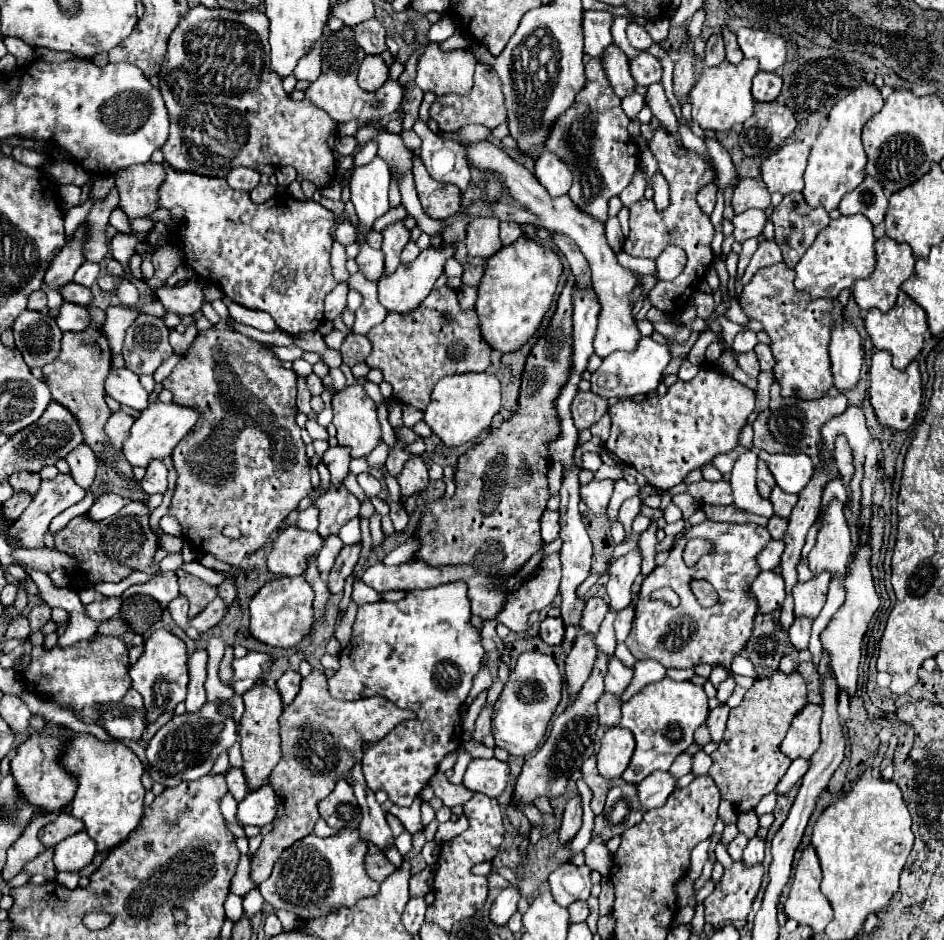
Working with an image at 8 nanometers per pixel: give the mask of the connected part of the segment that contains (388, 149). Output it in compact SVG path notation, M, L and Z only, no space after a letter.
M364 125L364 127L360 127L358 133L356 133L356 141L358 141L360 147L366 145L366 143L370 143L370 141L376 141L376 145L378 145L378 157L388 163L392 175L396 177L396 181L398 181L398 191L400 191L400 195L402 195L402 205L404 205L406 211L416 219L418 229L424 231L424 233L428 233L430 237L442 235L442 233L444 233L444 227L448 227L450 221L454 221L454 219L458 217L458 213L454 213L450 219L434 221L434 219L430 219L430 217L422 211L422 205L420 205L420 199L418 199L418 193L416 193L416 185L414 185L414 175L412 175L412 159L416 157L416 153L406 147L406 143L402 141L402 137L400 137L398 133L390 133L390 131L386 131L386 129L378 129L378 125Z

